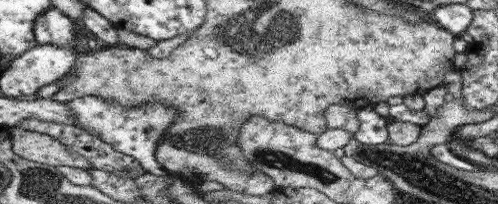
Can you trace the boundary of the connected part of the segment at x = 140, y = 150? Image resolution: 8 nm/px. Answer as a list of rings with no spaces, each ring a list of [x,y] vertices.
[[[96,95],[82,96],[80,99],[66,103],[66,106],[72,110],[78,126],[110,144],[116,152],[134,157],[146,173],[158,176],[168,173],[154,155],[156,155],[156,147],[162,141],[164,133],[176,121],[176,115],[178,115],[176,109],[172,110],[168,106],[164,108],[164,104],[158,104],[158,102],[150,102],[146,106],[136,106],[136,108],[124,108],[118,102],[113,100],[108,102],[103,97],[96,98]]]

